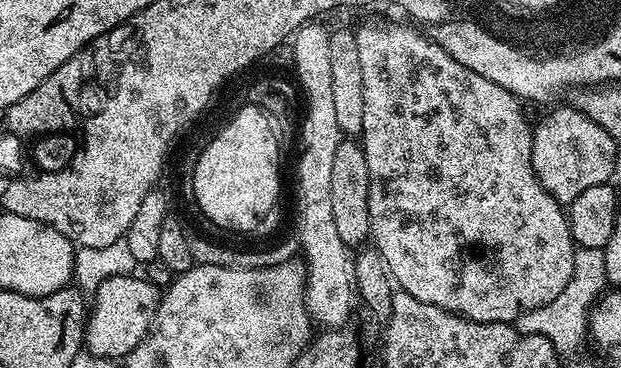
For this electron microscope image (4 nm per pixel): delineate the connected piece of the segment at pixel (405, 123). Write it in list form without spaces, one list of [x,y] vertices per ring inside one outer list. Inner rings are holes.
[[[370,21],[354,33],[364,82],[364,123],[360,144],[364,157],[368,159],[369,240],[386,264],[393,284],[401,292],[412,295],[412,299],[420,299],[420,303],[432,303],[480,323],[517,322],[520,315],[536,307],[544,307],[544,303],[552,303],[552,299],[556,299],[556,295],[568,287],[576,252],[574,237],[570,233],[570,218],[563,205],[548,195],[548,191],[544,191],[532,167],[534,131],[532,121],[526,118],[522,110],[523,102],[500,87],[500,83],[492,83],[492,79],[484,79],[484,75],[476,75],[476,71],[468,71],[468,67],[456,63],[456,59],[452,59],[444,47],[436,44],[421,28],[410,25],[397,25],[394,21]]]

